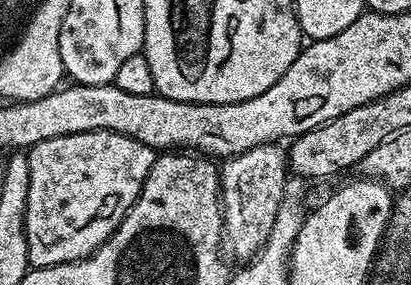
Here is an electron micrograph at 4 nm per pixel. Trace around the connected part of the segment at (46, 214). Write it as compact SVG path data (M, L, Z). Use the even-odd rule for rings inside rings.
M115 131L68 133L64 137L45 139L29 148L28 209L26 235L42 237L42 219L58 219L58 205L82 205L82 259L89 259L124 221L131 205L142 193L142 186L156 158L154 148Z

